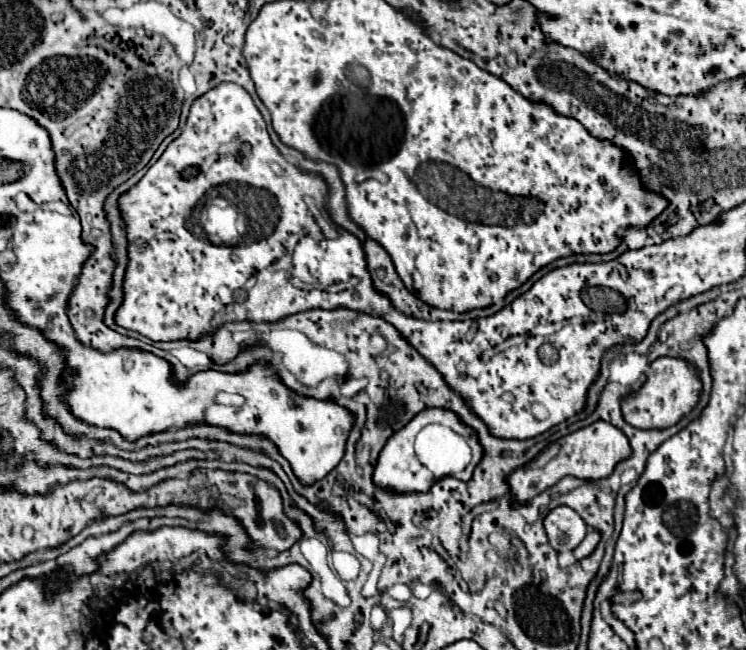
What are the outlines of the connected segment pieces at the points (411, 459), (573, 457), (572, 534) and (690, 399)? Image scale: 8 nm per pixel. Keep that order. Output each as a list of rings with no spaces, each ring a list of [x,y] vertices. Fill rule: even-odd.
[[[425,409],[421,411],[407,427],[403,427],[401,431],[397,431],[389,441],[387,445],[383,447],[383,451],[379,453],[379,459],[377,459],[377,465],[375,465],[375,471],[373,471],[373,483],[377,487],[383,487],[383,489],[393,489],[397,495],[401,493],[427,493],[431,489],[431,485],[435,483],[435,477],[433,473],[423,465],[419,463],[417,455],[415,455],[415,449],[413,449],[413,443],[415,443],[415,435],[425,427],[425,425],[431,425],[431,423],[437,423],[437,425],[445,425],[453,431],[457,431],[459,435],[463,435],[471,447],[471,463],[467,465],[467,469],[463,469],[461,473],[455,473],[457,479],[461,481],[469,481],[471,479],[471,473],[475,469],[475,465],[479,463],[481,455],[483,455],[483,449],[481,445],[477,443],[477,435],[473,429],[469,429],[467,425],[463,425],[457,415],[453,411],[445,411],[445,409]]]
[[[595,421],[579,431],[573,431],[557,441],[559,453],[539,469],[519,469],[511,473],[511,503],[513,505],[527,505],[535,495],[545,491],[547,487],[553,486],[561,477],[567,475],[575,476],[579,479],[589,480],[589,461],[601,461],[601,475],[608,477],[619,461],[627,459],[631,455],[631,447],[627,437],[613,427],[611,423],[605,421]]]
[[[567,507],[549,511],[549,515],[543,521],[543,527],[551,547],[557,551],[575,549],[587,535],[585,521],[573,509],[567,509]]]
[[[661,357],[649,365],[647,381],[641,385],[641,389],[631,391],[627,397],[621,399],[623,419],[633,427],[663,429],[675,425],[683,415],[687,415],[697,405],[699,395],[701,395],[701,381],[695,369],[683,359]]]

